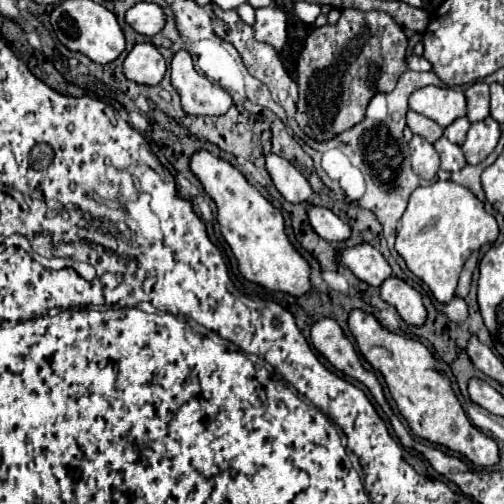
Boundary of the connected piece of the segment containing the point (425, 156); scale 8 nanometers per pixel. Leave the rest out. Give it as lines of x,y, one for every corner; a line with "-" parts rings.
414,135
410,141
410,153
412,153
412,169
422,179
434,179
436,171
440,169
440,157
436,155
436,149
430,141
426,141
420,135

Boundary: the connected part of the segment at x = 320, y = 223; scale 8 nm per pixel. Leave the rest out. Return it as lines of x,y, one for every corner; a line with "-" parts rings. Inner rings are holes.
310,207
308,209
308,219
314,227
314,231
326,239
326,241
346,241
352,235
350,223
334,215
330,209
324,207

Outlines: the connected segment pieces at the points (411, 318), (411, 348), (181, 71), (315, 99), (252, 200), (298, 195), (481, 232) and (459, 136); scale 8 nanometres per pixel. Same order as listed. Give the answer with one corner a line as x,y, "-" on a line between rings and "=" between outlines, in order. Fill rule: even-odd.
388,277
380,287
380,297
388,305
396,307
396,311
400,313
400,317
406,323
416,325
416,327
426,323
428,311
424,307
422,295
412,285
408,285
406,281
402,281
398,277
=
354,309
350,313
348,325
358,341
362,355
370,361
374,369
378,369
384,375
390,395
396,401
398,411
408,421
414,435
444,445
470,459
474,465
492,467
500,461
496,441
470,423
456,393
452,391
450,379
434,369
436,359
424,343
388,331
380,325
380,321
374,315
364,313
360,309
=
178,51
172,59
172,87
182,99
188,115
224,115
232,107
230,93
198,73
188,51
=
344,9
340,15
340,21
336,25
324,25
320,29
314,29
306,43
304,49
298,57
298,111
296,111
296,121
300,125
300,129
316,139
316,141
326,141
336,137
338,133
354,127
356,123
360,123
364,119
366,113
366,105
368,101
380,93
380,91
392,91
396,87
398,77
406,71
406,35
400,29
400,25
382,11
358,11
358,9
-
362,67
362,83
354,83
354,99
352,97
352,81
356,77
356,73
=
198,151
190,159
192,173
202,181
206,193
218,207
218,223
222,237
232,247
240,273
270,291
282,291
290,295
306,295
312,289
310,263
296,251
286,235
282,213
252,187
246,177
226,159
212,155
210,151
=
278,155
266,157
266,169
276,185
276,189
284,195
290,203
306,203
312,197
312,187
308,179
286,159
=
436,181
428,187
418,187
408,201
402,215
396,251
406,261
408,269
418,275
434,293
440,303
454,297
458,275
472,255
486,243
494,243
498,237
498,223
494,215
484,209
484,203
468,191
468,187
454,181
=
460,117
460,119
456,119
454,123
450,123
450,125
444,129
444,137
450,139
452,143
458,143
458,145
460,145
460,143
464,141
464,137
466,137
468,127
470,127
468,117

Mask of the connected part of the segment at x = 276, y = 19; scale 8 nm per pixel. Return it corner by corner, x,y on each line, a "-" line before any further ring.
276,5
256,9
256,23
254,23
256,41
272,45
280,51
286,43
286,15

